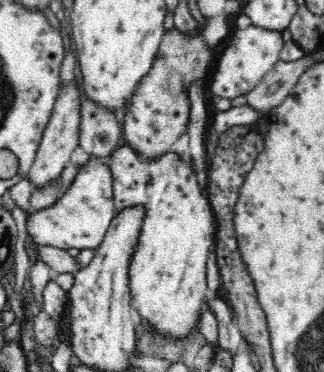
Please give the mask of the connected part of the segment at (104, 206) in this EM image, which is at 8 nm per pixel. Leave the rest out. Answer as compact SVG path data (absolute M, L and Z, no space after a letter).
M89 158L87 164L78 169L74 183L62 199L48 209L28 215L26 232L36 246L54 246L62 250L76 248L80 251L96 249L108 233L115 212L114 178L109 165L106 159Z

